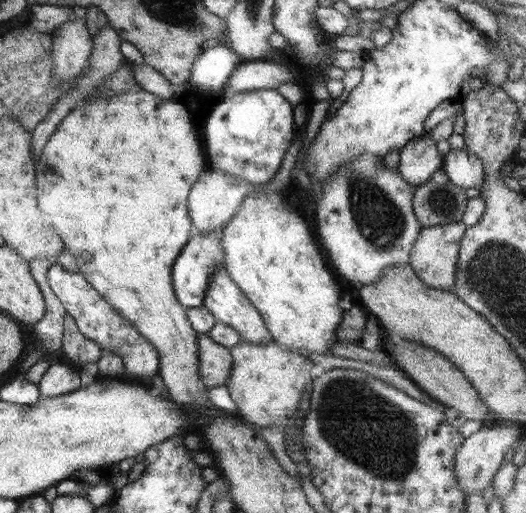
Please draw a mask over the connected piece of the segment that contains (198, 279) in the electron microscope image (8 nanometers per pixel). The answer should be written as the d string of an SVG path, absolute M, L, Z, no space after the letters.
M221 226L208 235L192 235L175 259L171 271L171 282L175 296L183 307L201 308L204 306L205 291L210 276L217 267L224 267L223 249L220 243L223 231L224 226Z

